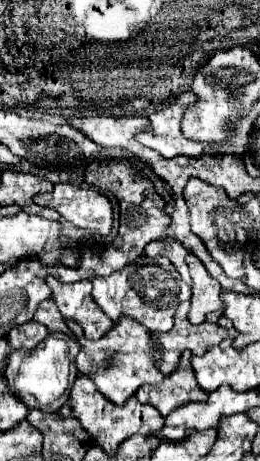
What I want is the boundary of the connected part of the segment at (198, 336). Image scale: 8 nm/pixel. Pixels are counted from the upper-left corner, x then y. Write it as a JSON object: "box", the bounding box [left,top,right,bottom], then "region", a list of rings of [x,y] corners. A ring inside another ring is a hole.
{"box":[155,303,237,375],"region":[[[181,303],[175,315],[175,325],[169,333],[155,333],[159,339],[163,353],[159,357],[159,369],[165,375],[171,375],[177,369],[177,363],[183,355],[185,349],[191,349],[193,355],[203,355],[207,349],[207,339],[211,335],[219,335],[219,343],[227,337],[235,339],[237,329],[223,329],[219,325],[211,323],[201,323],[201,325],[191,325],[187,319],[189,313],[189,303]]]}

